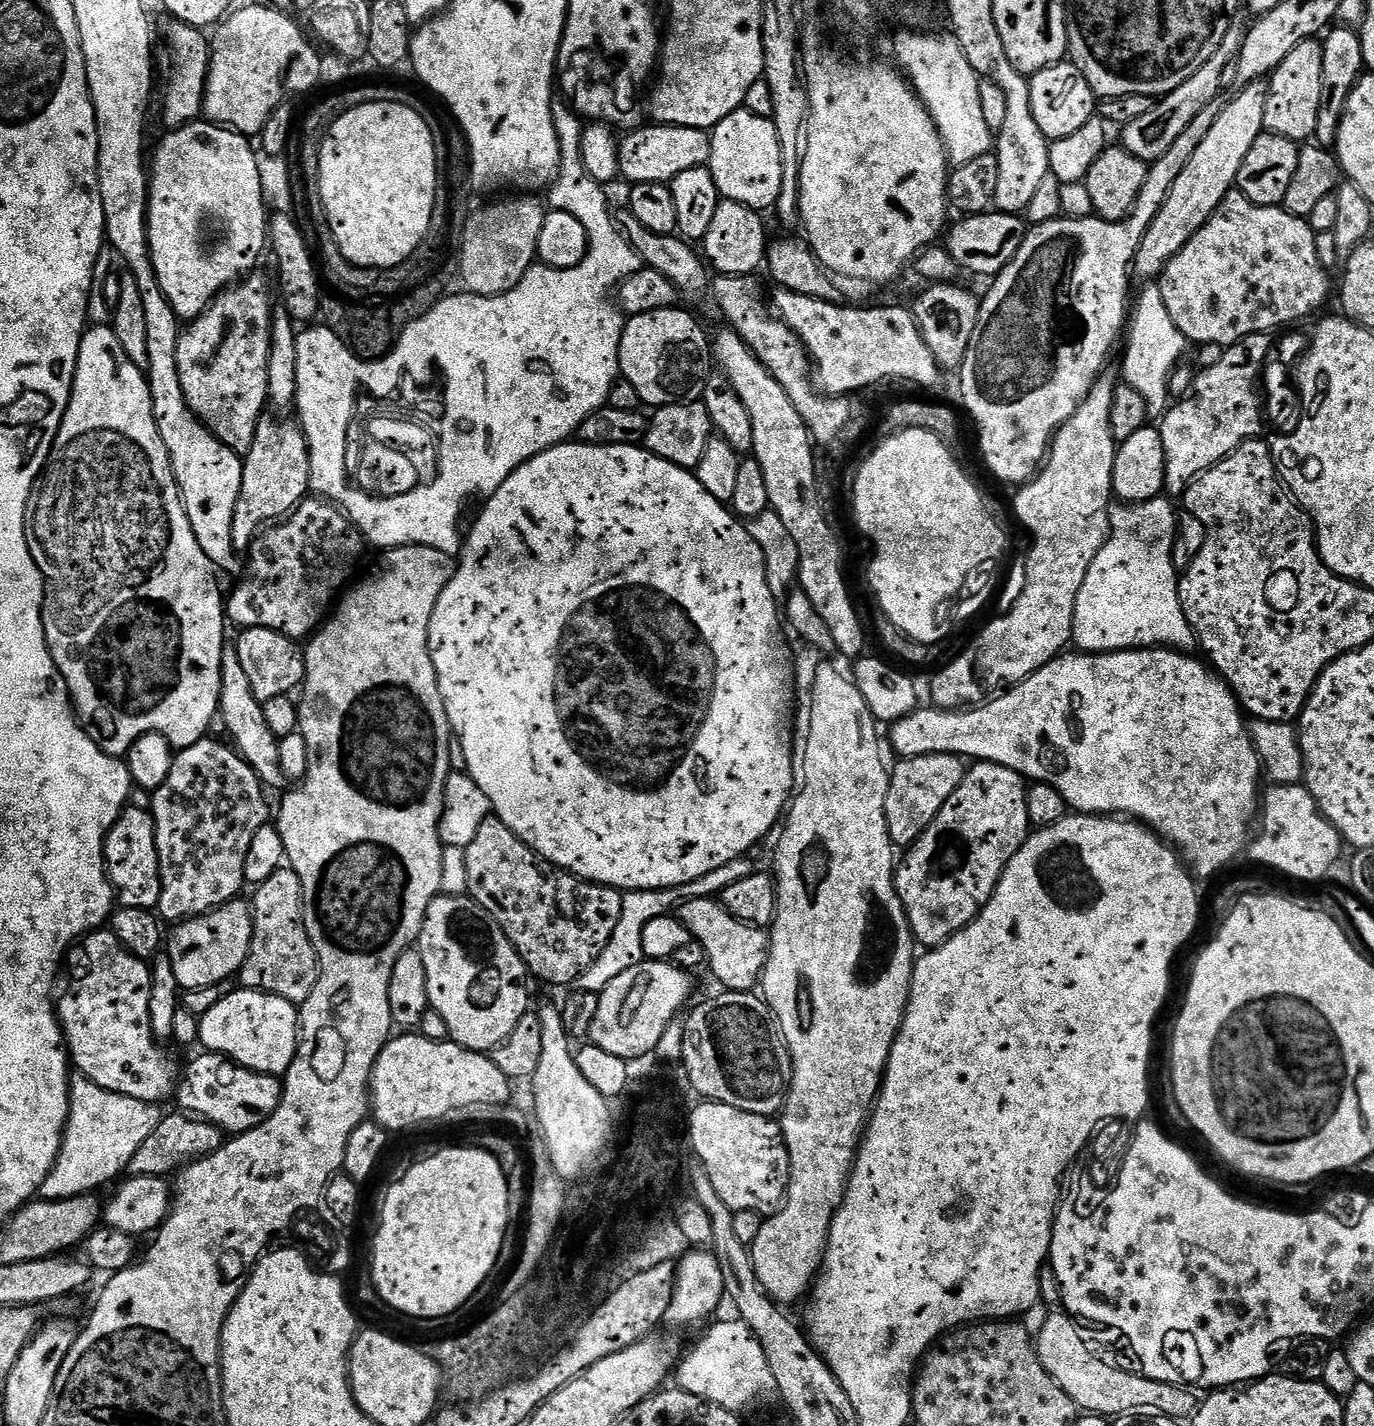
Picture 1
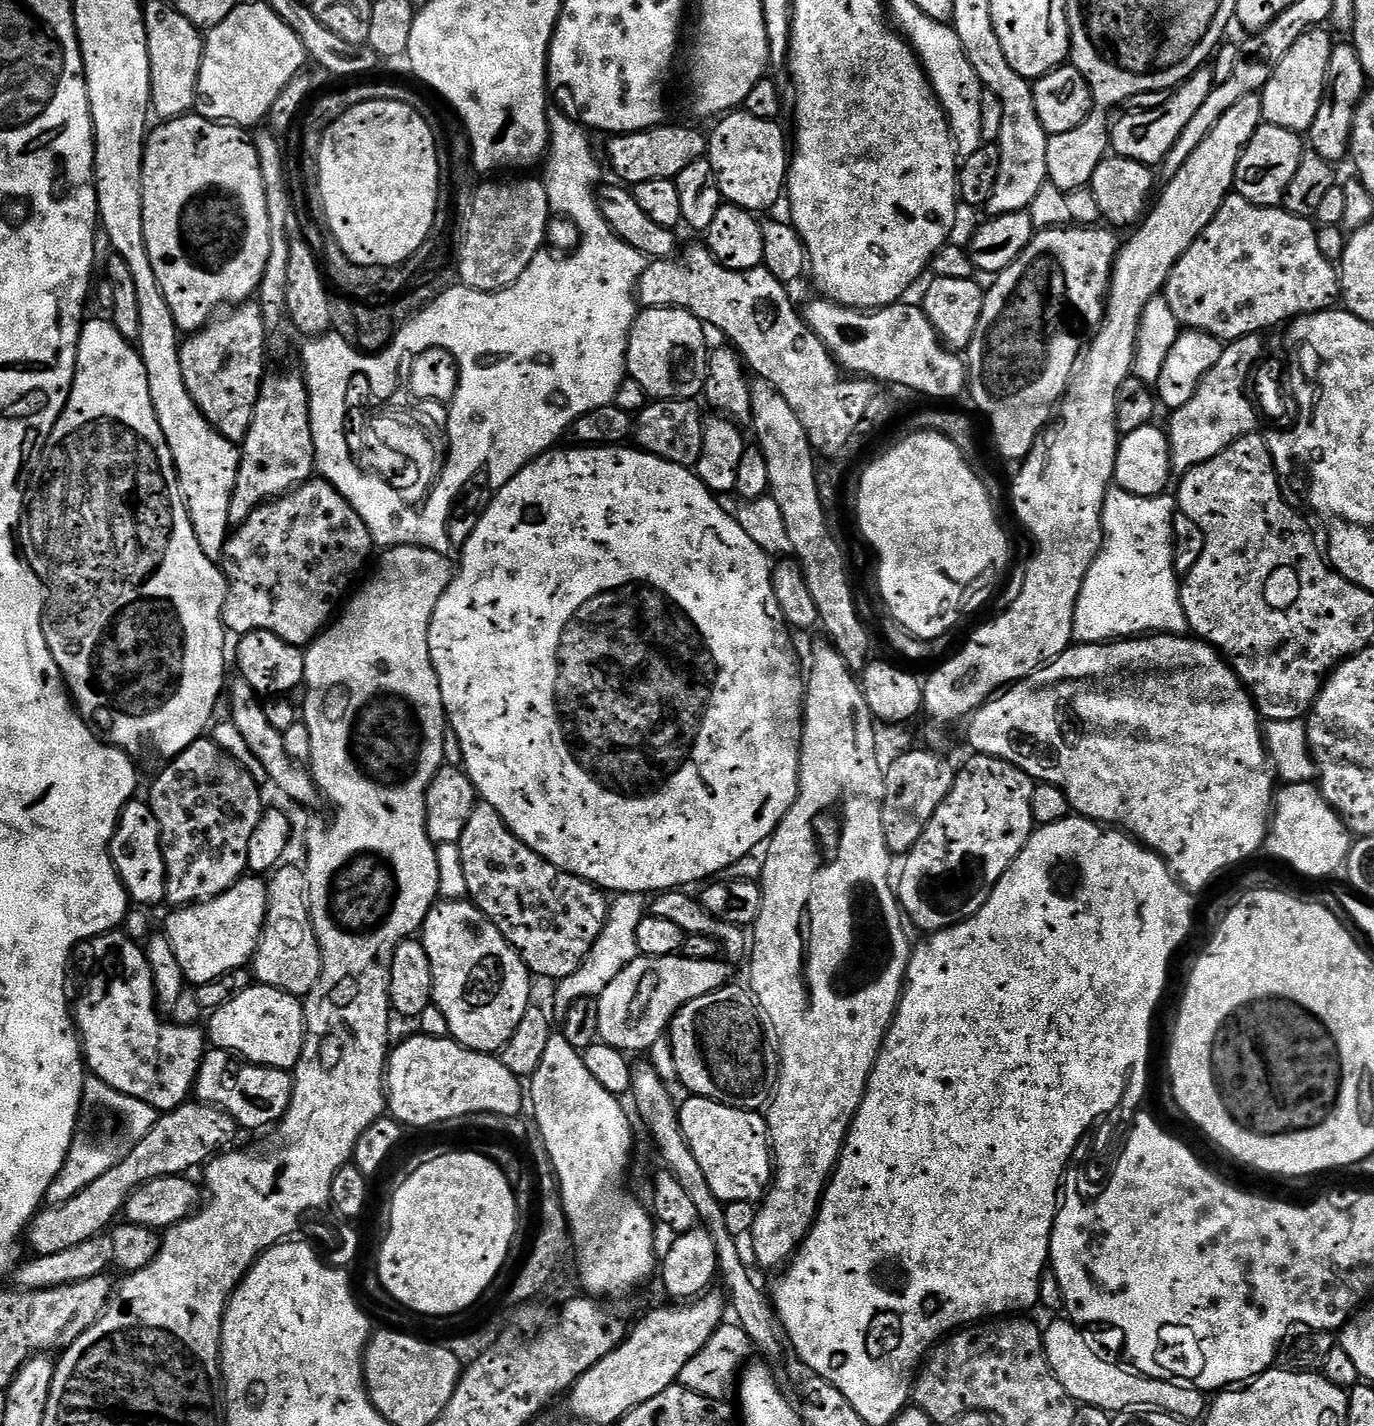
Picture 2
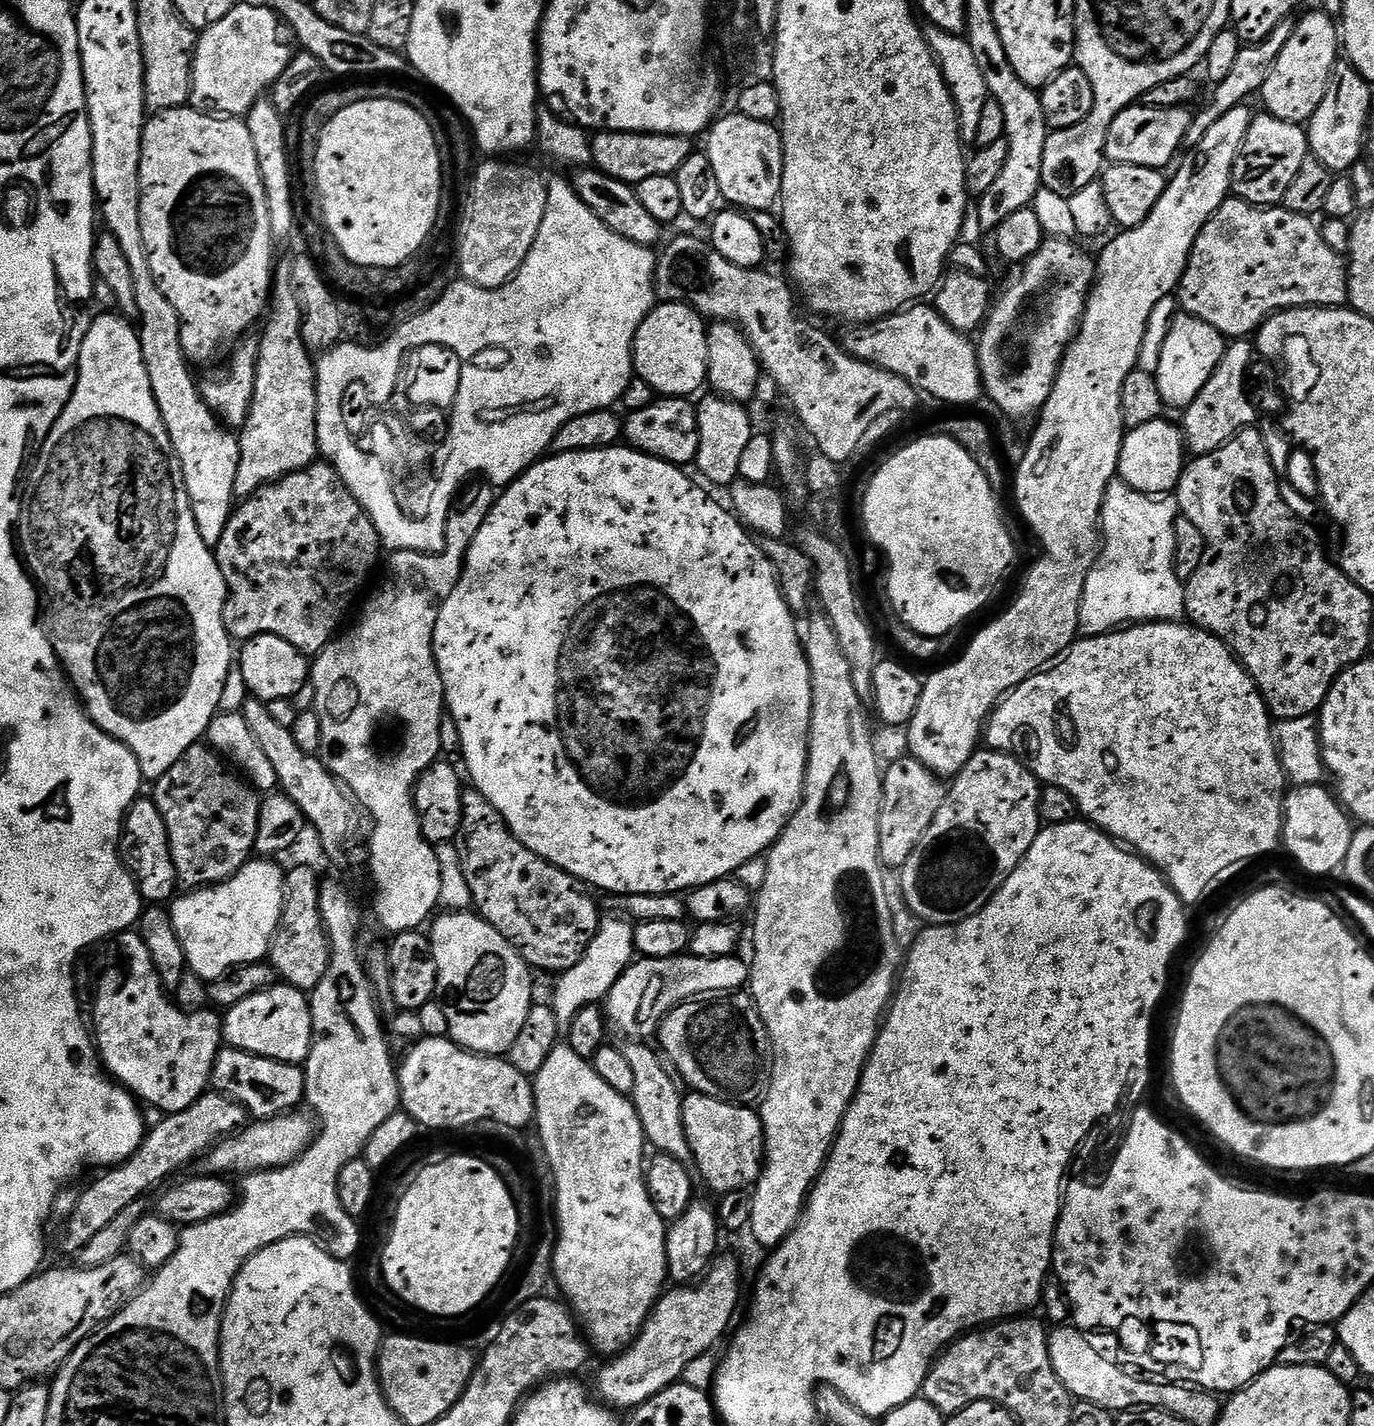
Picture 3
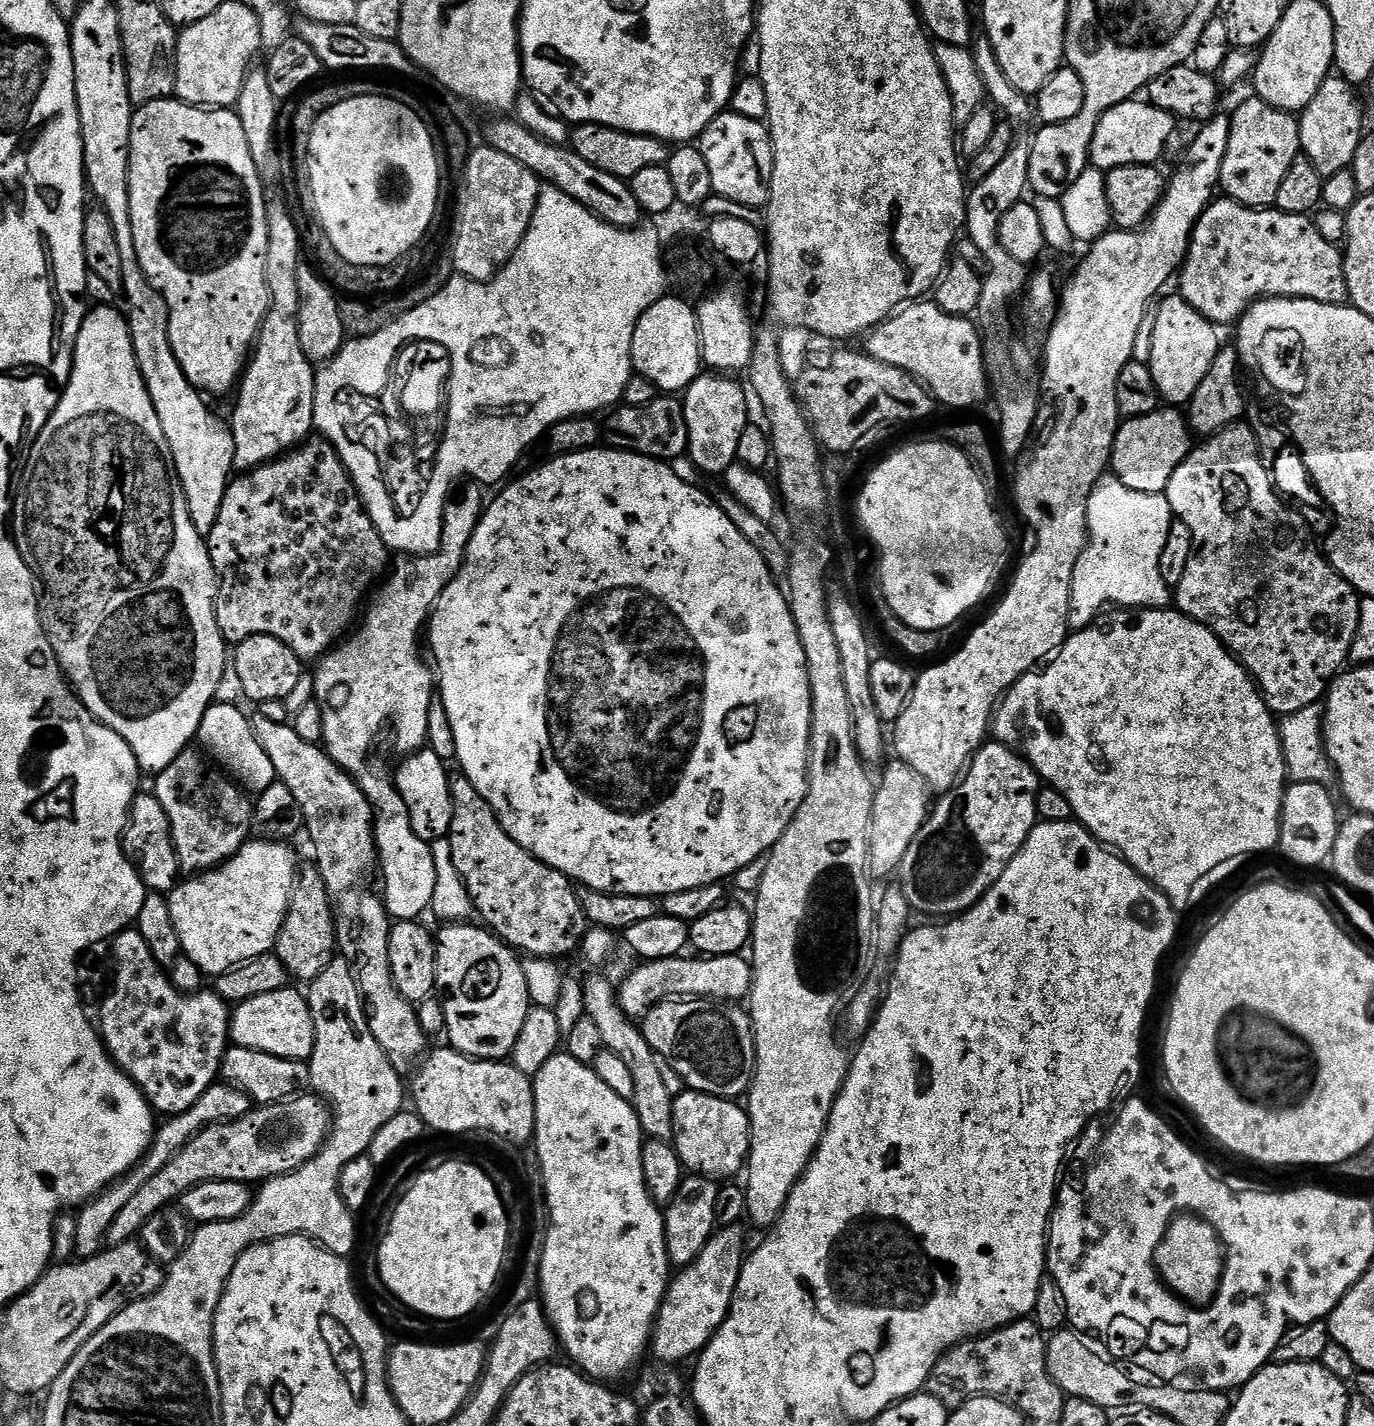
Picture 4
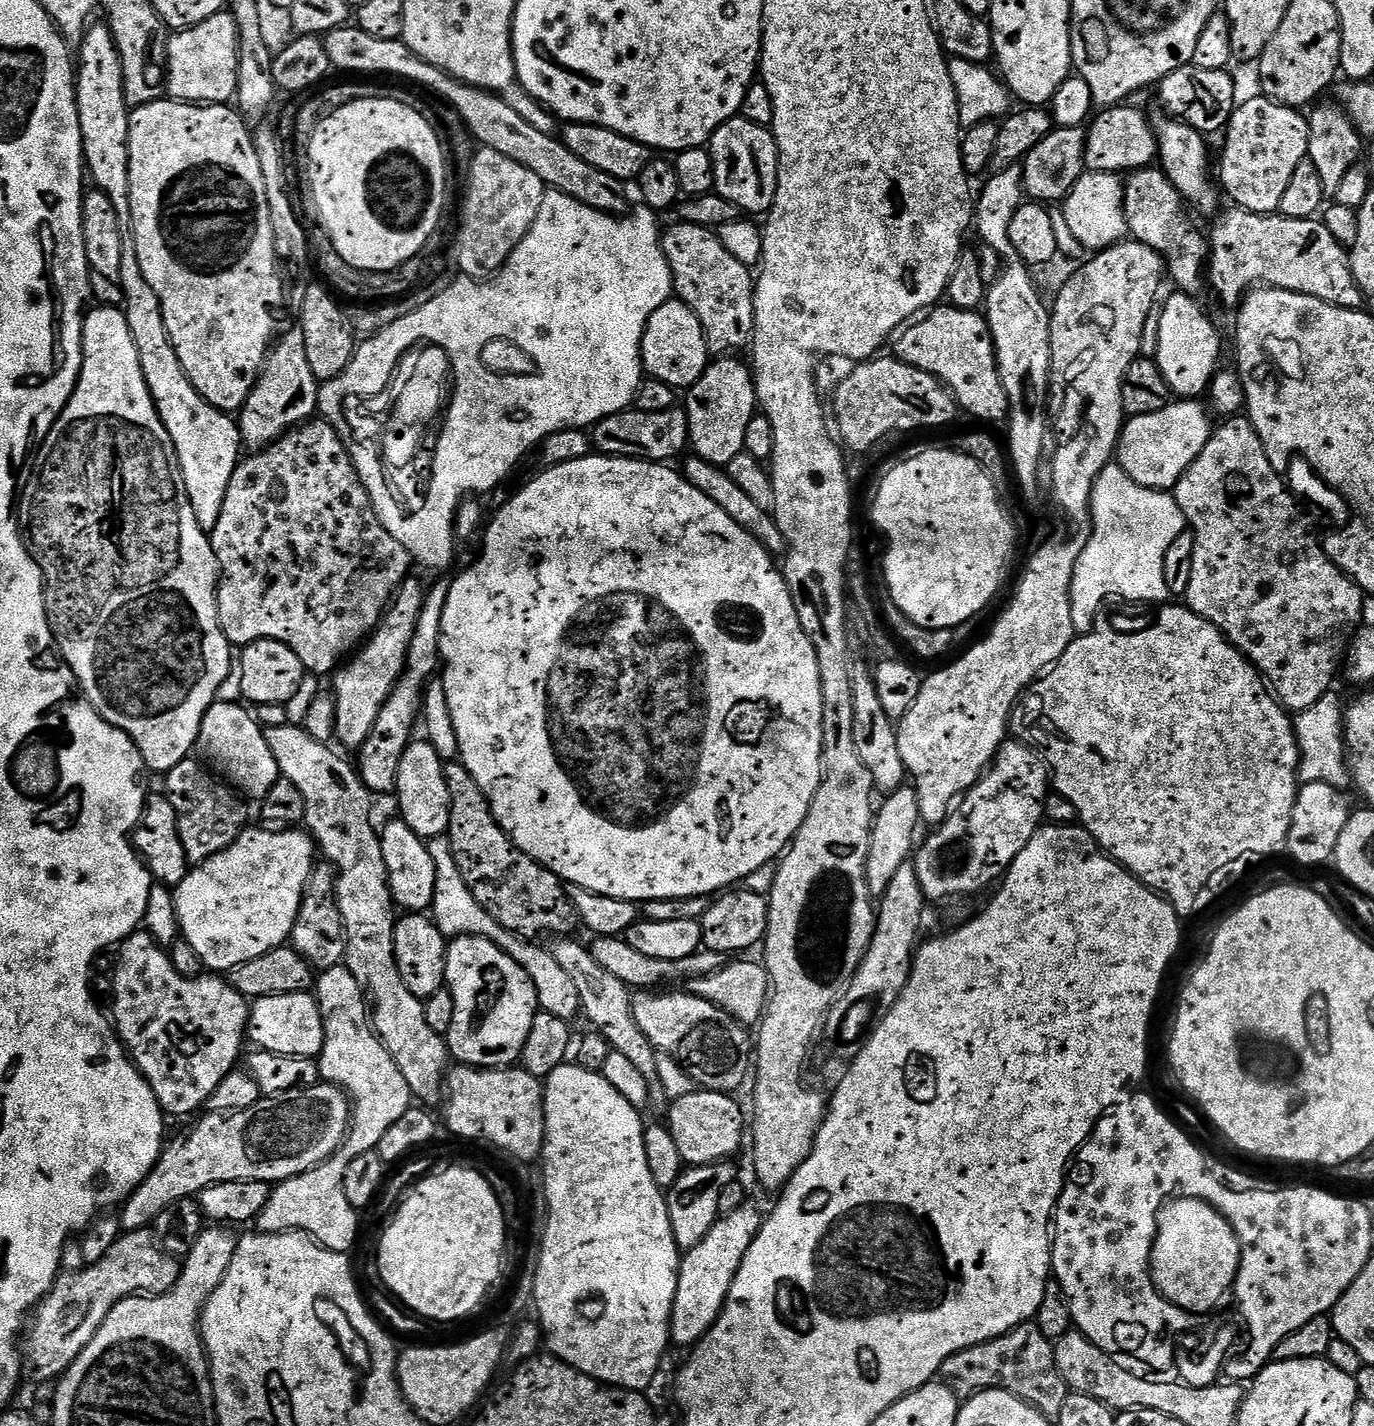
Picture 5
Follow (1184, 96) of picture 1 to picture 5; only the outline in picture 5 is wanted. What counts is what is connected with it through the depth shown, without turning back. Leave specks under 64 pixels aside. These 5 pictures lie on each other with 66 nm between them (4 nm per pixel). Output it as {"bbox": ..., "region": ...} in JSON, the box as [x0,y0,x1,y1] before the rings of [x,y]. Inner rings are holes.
{"bbox":[1084,106,1157,174],"region":[[[1128,106],[1105,107],[1101,111],[1104,113],[1087,125],[1084,142],[1084,167],[1087,171],[1128,174],[1149,167],[1157,159],[1155,127],[1151,123],[1148,125],[1147,118],[1138,109],[1124,107]]]}

